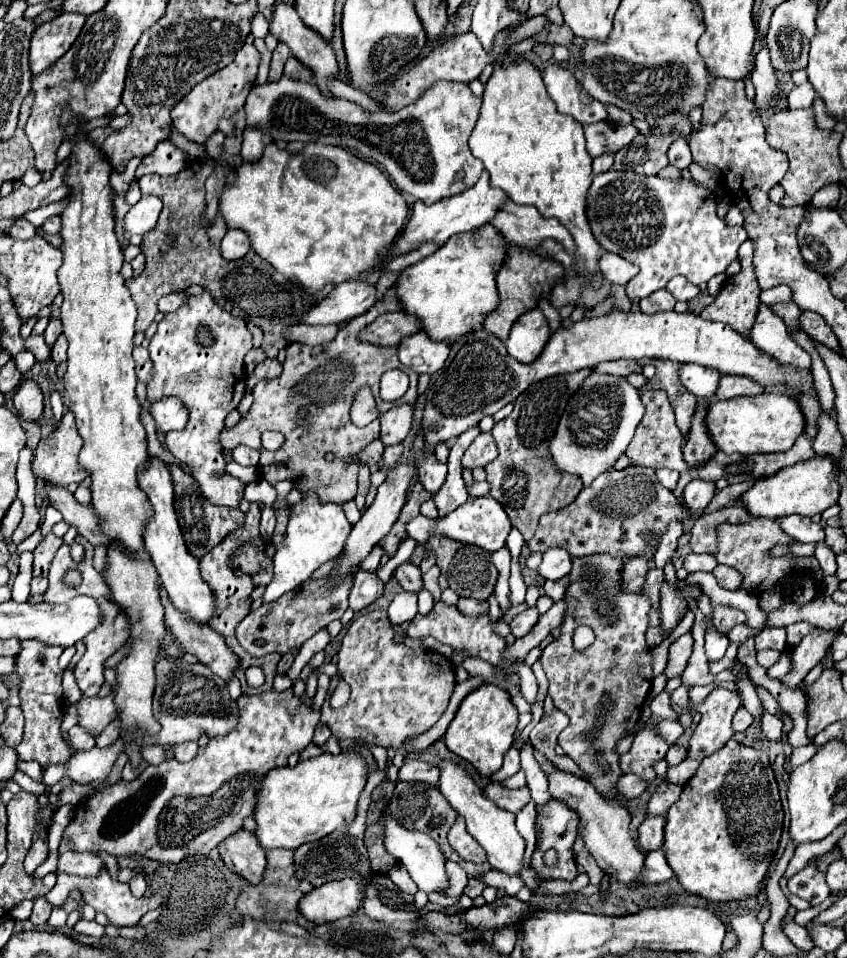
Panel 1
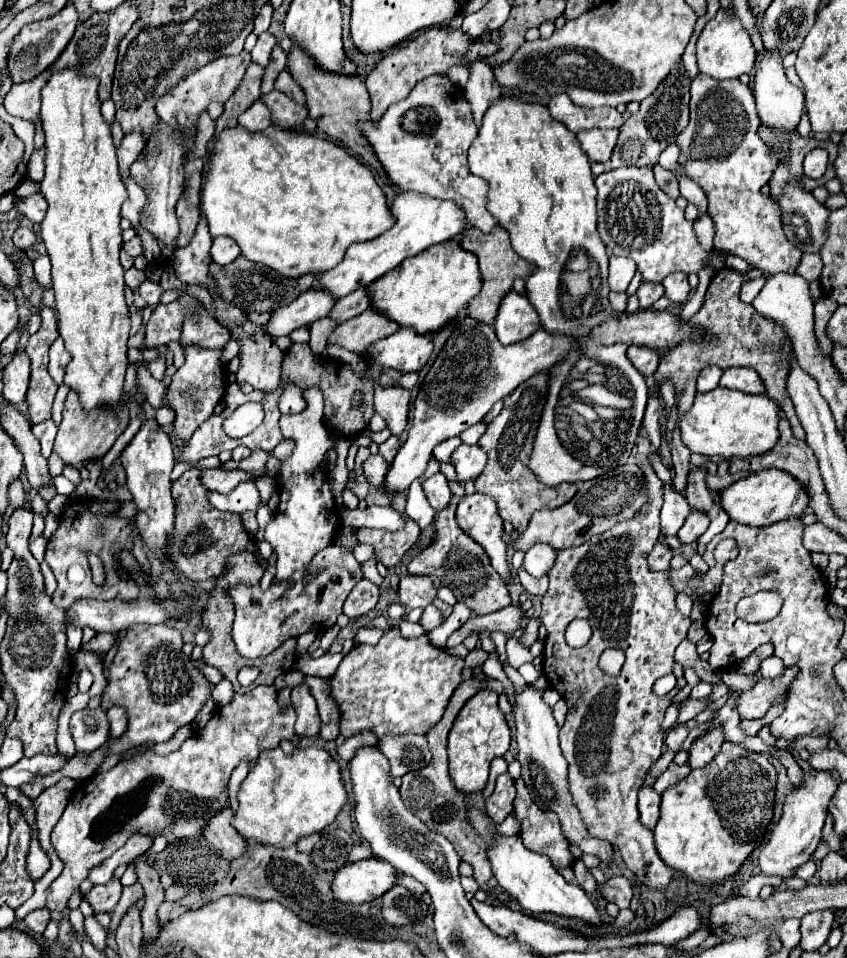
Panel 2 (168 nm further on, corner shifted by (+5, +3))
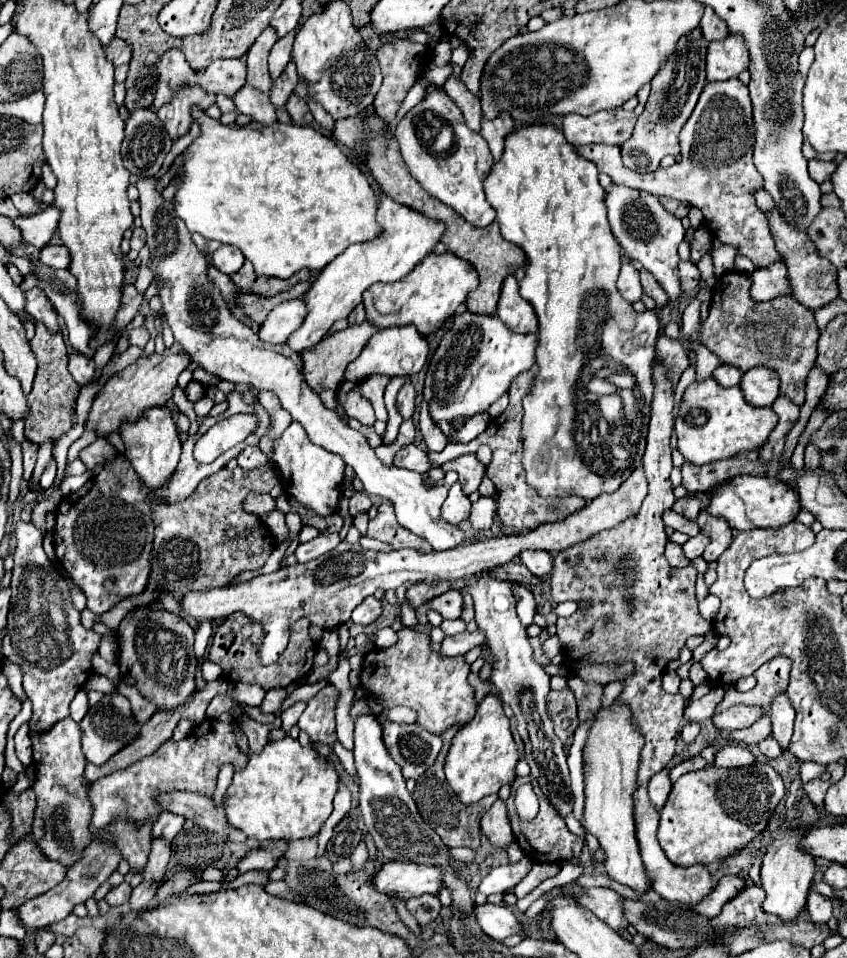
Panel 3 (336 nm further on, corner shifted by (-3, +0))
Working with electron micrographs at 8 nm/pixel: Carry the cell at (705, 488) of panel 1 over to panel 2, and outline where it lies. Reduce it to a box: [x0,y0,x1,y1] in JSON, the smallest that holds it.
[678,509,710,545]

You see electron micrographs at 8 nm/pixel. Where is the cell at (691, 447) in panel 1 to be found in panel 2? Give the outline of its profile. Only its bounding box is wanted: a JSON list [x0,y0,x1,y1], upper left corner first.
[684,467,712,513]

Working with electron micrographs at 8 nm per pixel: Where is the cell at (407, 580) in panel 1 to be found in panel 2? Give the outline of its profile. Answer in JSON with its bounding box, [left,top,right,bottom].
[398,575,436,609]

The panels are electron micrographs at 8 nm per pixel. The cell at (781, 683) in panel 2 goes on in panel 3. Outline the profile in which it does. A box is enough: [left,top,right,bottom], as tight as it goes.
[712,706,764,732]

